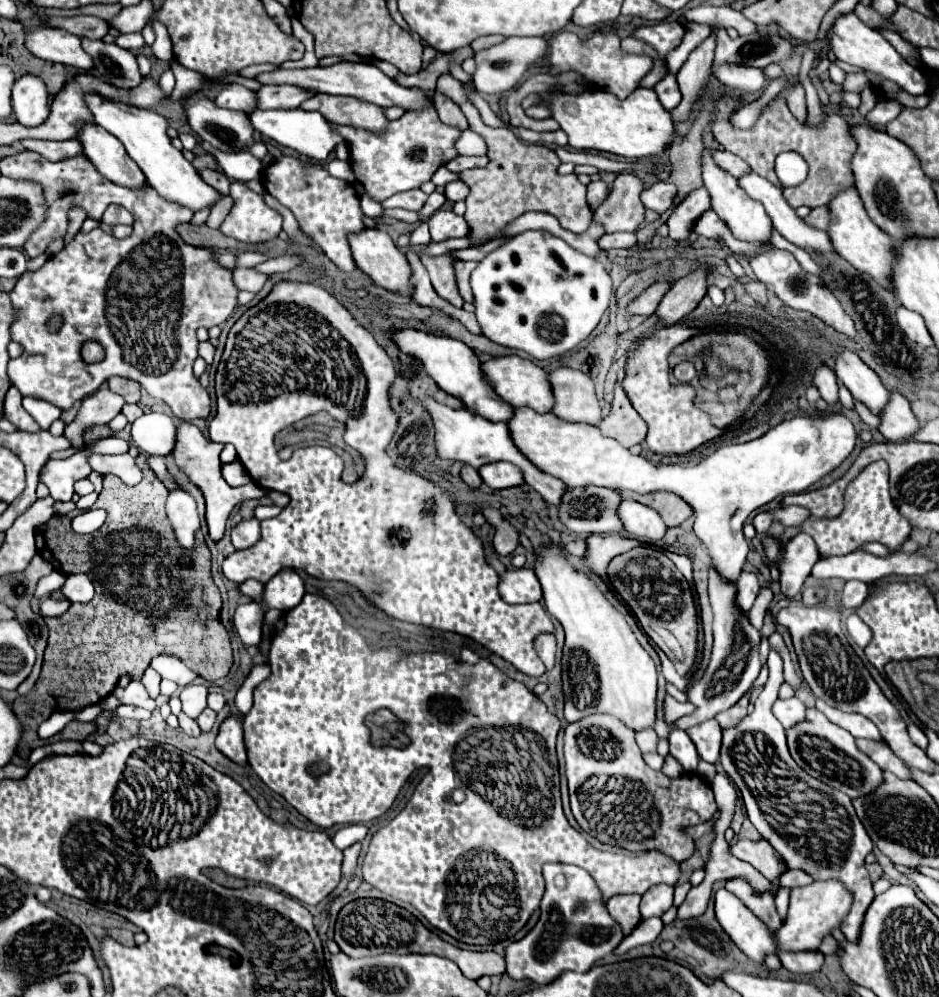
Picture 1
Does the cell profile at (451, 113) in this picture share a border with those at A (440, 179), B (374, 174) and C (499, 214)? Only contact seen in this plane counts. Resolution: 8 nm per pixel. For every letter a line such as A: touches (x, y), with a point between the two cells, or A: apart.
A: apart
B: touches (445, 122)
C: touches (456, 104)

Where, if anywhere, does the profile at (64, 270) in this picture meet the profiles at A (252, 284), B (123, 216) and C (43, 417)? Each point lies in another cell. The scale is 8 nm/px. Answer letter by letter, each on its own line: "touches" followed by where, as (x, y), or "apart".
A: touches (234, 281)
B: touches (132, 215)
C: touches (44, 400)

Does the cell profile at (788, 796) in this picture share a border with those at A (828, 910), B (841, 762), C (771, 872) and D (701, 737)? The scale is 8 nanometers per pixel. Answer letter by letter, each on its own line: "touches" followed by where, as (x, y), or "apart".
A: touches (844, 888)
B: touches (808, 773)
C: touches (775, 851)
D: touches (721, 746)

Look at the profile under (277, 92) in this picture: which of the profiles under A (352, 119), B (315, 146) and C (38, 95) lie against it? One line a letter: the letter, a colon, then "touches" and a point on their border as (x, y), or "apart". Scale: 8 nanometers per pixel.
A: touches (308, 98)
B: touches (277, 108)
C: apart

